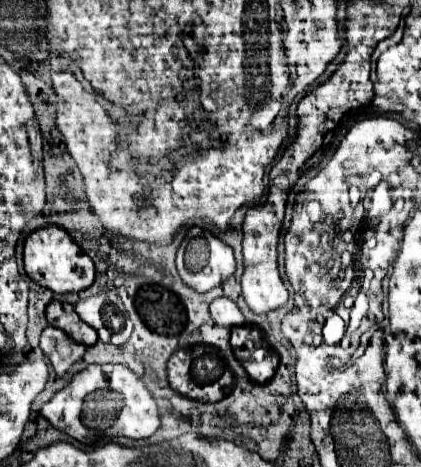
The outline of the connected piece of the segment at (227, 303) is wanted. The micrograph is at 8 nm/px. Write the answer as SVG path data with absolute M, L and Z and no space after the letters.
M226 297L216 299L216 301L210 303L210 315L212 315L212 319L214 319L216 325L226 327L226 329L244 325L244 317L242 317L238 305L234 301L226 299Z

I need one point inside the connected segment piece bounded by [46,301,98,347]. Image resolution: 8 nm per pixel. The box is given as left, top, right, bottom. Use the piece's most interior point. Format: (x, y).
(62, 316)

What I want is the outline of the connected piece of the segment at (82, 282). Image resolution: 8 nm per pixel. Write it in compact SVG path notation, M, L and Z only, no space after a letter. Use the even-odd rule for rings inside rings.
M50 225L36 229L28 235L24 243L24 269L30 279L54 293L78 293L94 283L94 263L92 259L64 233L64 229ZM78 269L84 269L78 273Z

